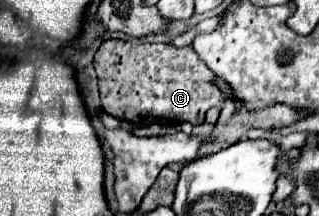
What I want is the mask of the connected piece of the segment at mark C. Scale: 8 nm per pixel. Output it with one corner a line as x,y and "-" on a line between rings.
107,39
95,53
95,71
99,79
101,103
103,109
119,119
135,121
135,125
151,125
151,123
203,123
207,109
221,107
223,95
211,85
211,71
199,59
191,47
173,47
171,43
131,43
123,39

